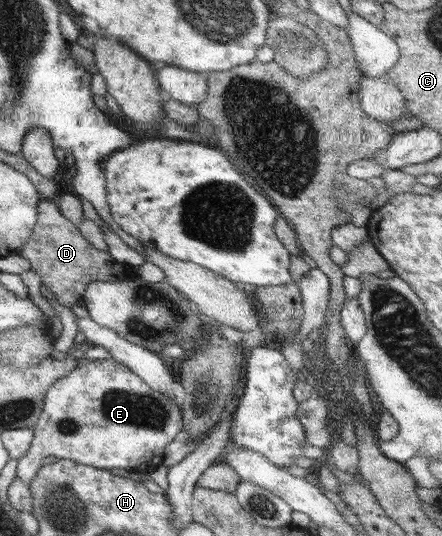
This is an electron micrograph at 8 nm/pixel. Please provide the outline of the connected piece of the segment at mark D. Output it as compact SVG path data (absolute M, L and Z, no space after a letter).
M46 199L40 201L37 210L38 219L32 235L29 237L27 244L16 254L29 260L31 271L36 272L41 277L43 288L51 291L61 304L71 307L77 301L81 303L83 292L87 289L87 285L91 284L91 281L123 281L129 278L137 278L134 267L117 262L109 252L99 251L99 249L91 246L91 243L87 242L85 237L81 235L77 226L61 214L57 200Z

